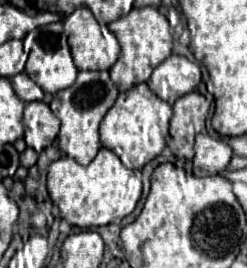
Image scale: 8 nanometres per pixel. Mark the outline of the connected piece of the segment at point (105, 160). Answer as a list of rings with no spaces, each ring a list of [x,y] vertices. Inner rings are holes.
[[[101,148],[89,166],[81,166],[69,156],[61,156],[51,162],[47,170],[47,190],[57,204],[61,218],[77,228],[99,228],[111,222],[119,222],[135,210],[141,196],[141,172],[129,170],[117,160],[117,154]]]

